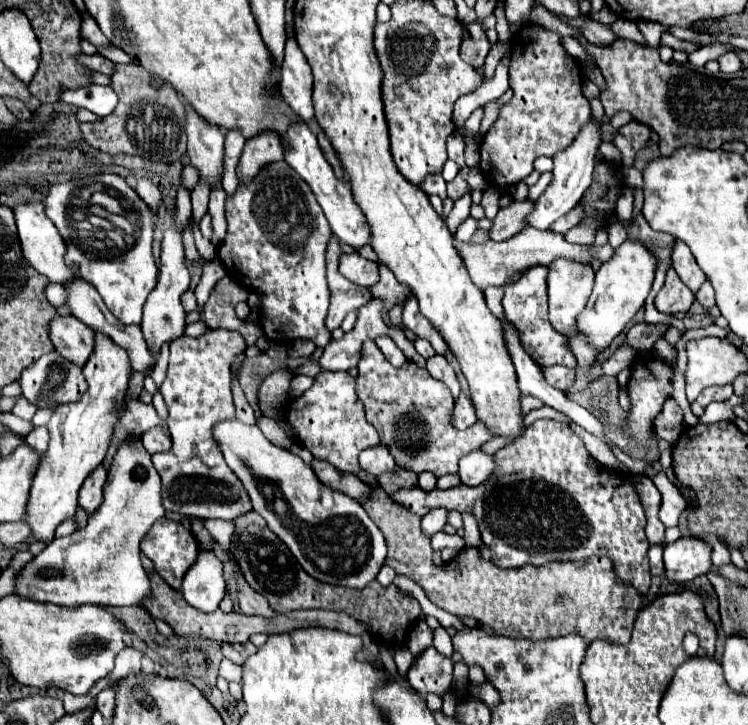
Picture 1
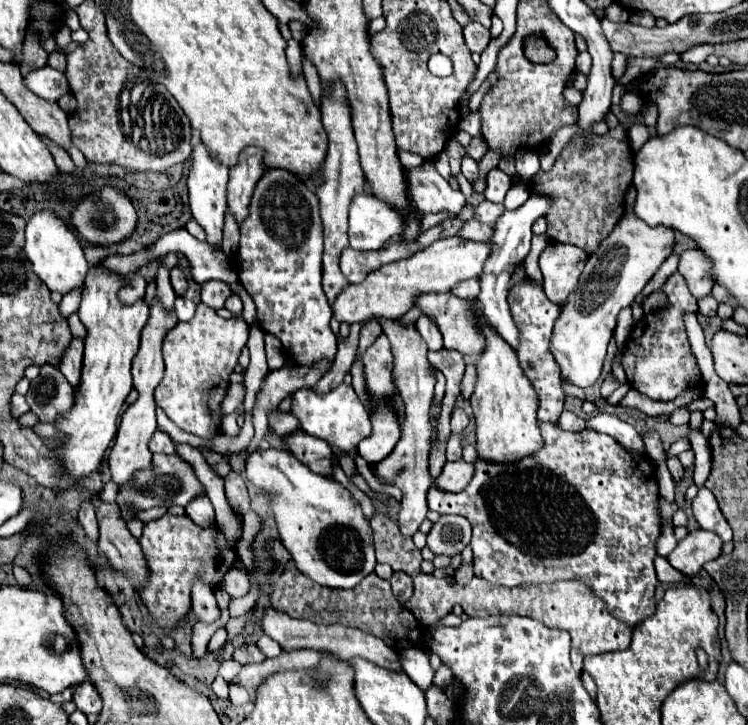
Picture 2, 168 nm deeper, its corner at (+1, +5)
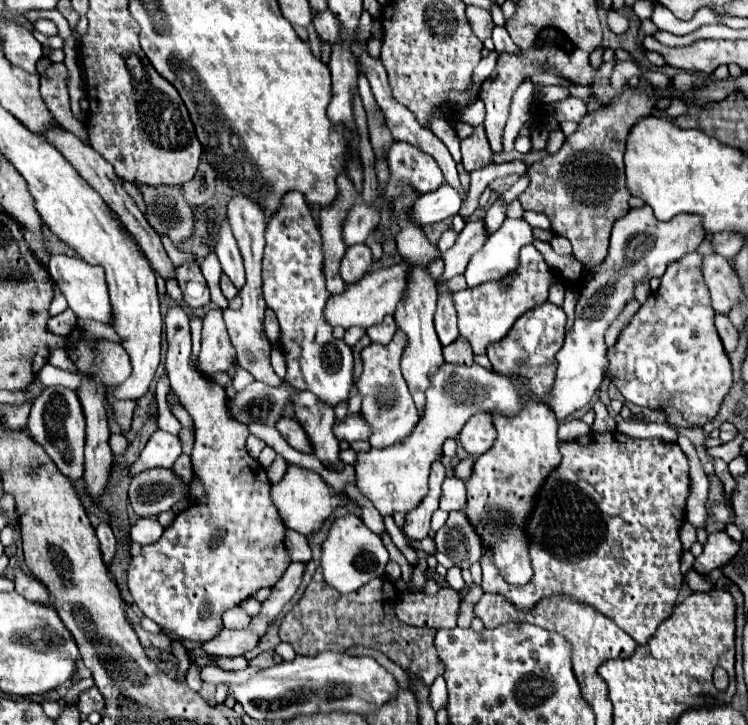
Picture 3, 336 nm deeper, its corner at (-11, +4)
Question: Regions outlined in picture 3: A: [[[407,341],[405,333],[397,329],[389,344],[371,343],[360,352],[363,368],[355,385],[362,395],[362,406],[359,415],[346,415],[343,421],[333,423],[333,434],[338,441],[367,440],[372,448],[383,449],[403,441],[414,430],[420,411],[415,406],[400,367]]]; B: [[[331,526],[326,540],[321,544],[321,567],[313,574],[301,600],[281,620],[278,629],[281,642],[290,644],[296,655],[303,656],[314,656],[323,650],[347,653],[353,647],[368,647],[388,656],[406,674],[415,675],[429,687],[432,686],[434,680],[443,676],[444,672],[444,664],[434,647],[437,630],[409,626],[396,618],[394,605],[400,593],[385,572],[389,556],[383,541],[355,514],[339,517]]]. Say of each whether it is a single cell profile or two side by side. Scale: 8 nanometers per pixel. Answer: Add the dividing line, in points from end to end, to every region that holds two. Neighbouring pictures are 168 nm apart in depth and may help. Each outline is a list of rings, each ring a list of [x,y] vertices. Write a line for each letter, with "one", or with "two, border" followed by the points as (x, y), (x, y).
A: two, border (359, 415), (362, 416), (370, 427), (367, 440)
B: two, border (320, 568), (323, 578), (333, 588), (342, 593), (354, 591), (375, 577), (386, 577)

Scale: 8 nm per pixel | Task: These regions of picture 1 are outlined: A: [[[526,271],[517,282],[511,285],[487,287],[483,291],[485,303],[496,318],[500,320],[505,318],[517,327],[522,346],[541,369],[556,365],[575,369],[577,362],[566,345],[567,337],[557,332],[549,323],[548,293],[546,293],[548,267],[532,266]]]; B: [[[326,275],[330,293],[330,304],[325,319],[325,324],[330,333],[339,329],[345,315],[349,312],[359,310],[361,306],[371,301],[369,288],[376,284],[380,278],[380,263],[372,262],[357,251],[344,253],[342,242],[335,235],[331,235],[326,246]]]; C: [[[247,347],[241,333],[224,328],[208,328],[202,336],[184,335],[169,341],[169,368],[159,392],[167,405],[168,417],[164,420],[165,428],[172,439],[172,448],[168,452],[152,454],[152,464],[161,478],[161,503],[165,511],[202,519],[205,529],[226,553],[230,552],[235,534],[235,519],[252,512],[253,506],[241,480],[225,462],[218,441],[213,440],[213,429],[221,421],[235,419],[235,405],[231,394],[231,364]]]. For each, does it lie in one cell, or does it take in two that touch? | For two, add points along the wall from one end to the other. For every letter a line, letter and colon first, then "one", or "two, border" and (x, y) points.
A: two, border (504, 287), (501, 299), (504, 317)
B: two, border (343, 252), (338, 261), (338, 270), (354, 283), (367, 289)
C: two, border (201, 518), (219, 517), (233, 521)

